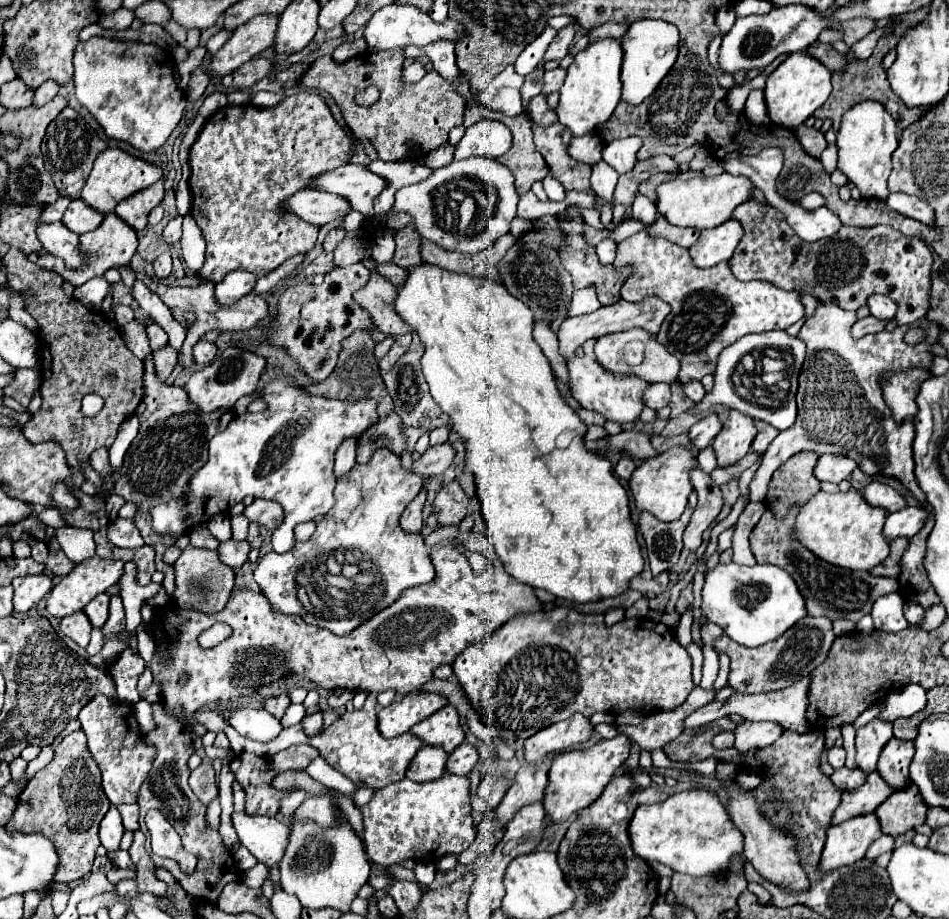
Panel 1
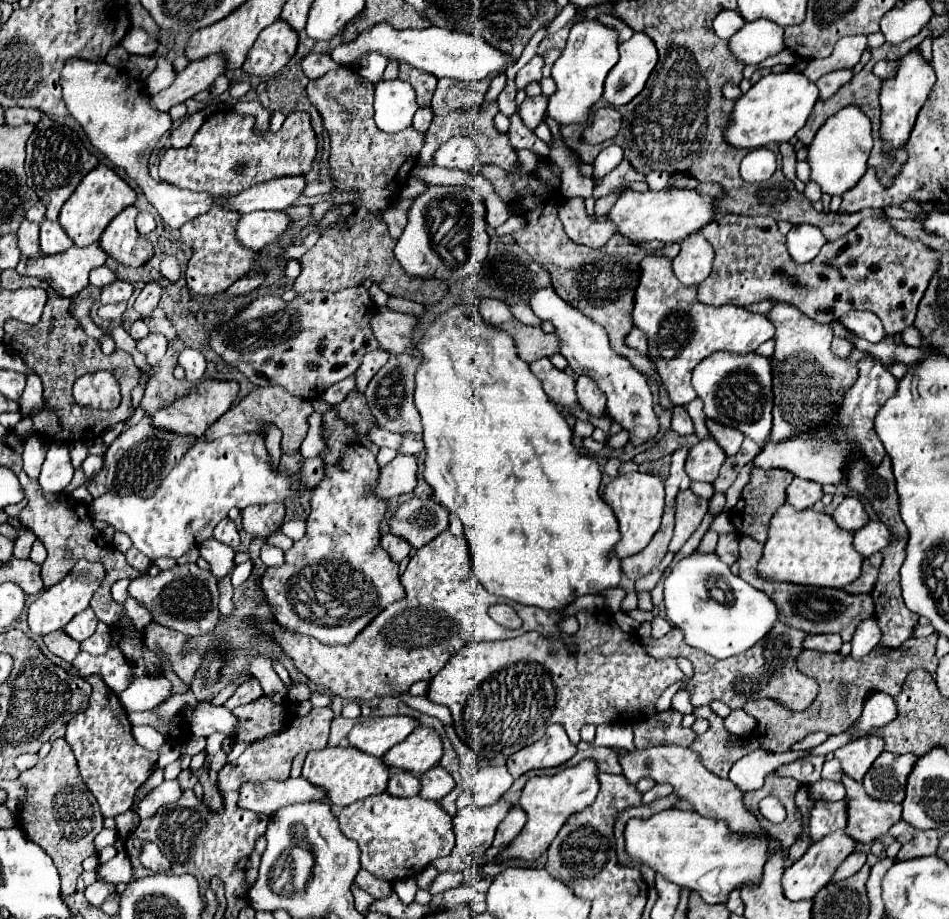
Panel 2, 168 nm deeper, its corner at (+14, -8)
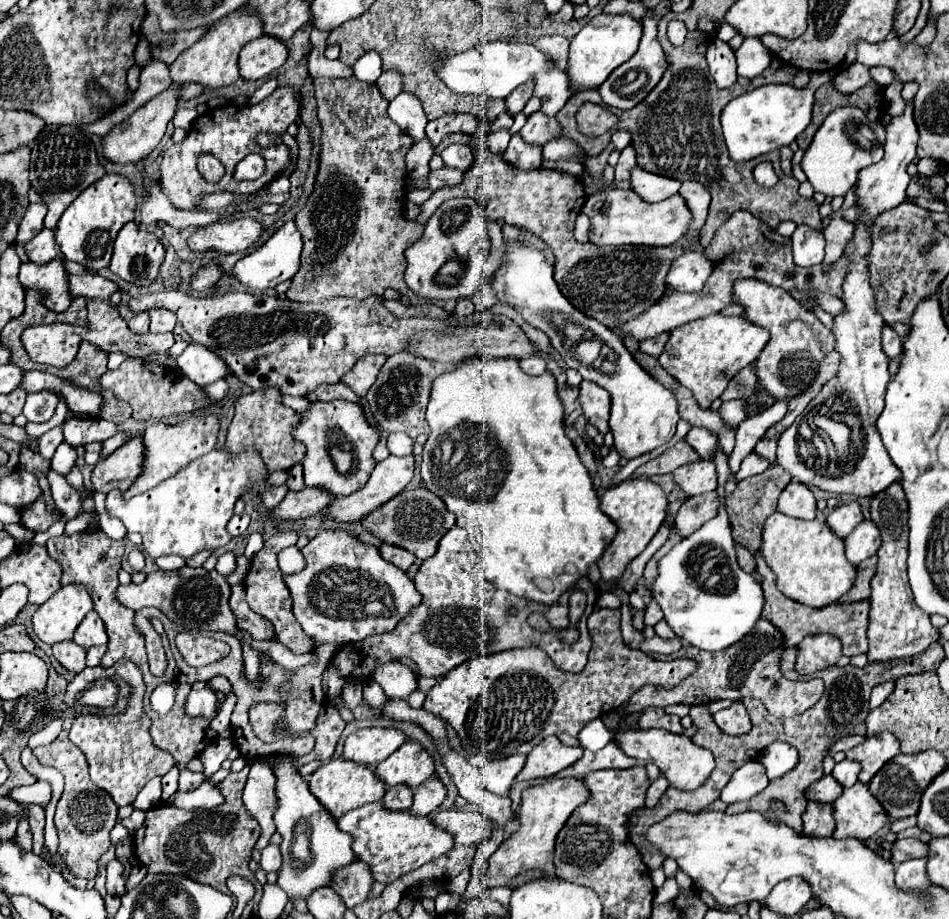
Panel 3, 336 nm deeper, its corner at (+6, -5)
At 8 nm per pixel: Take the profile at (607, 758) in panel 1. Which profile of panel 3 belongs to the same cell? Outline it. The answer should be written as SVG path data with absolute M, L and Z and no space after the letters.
M555 778L545 784L537 784L531 788L525 788L521 808L519 808L519 830L515 830L503 844L497 848L497 852L489 858L489 866L483 874L483 886L505 886L515 874L523 870L541 868L547 872L549 878L555 876L553 872L553 850L555 850L555 838L559 830L565 826L569 816L589 800L589 792L585 788L583 780L577 778Z

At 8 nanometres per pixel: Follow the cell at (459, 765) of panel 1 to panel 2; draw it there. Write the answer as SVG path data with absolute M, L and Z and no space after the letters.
M431 767L429 771L425 771L425 775L419 777L421 779L421 789L419 789L419 797L423 799L433 799L433 801L441 801L451 789L453 789L453 777L437 767Z

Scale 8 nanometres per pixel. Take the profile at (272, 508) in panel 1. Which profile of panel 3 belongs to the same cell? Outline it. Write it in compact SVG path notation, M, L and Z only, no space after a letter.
M303 488L299 492L289 490L287 496L281 500L281 504L275 510L269 510L269 514L275 520L309 518L321 512L331 502L331 498L333 496L321 488Z

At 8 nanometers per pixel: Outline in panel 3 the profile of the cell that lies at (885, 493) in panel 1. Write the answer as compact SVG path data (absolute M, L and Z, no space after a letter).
M847 502L839 508L835 508L829 516L827 516L827 524L829 528L839 536L839 538L847 538L847 534L853 532L853 528L857 528L857 524L863 522L863 514L861 514L861 506L859 502Z

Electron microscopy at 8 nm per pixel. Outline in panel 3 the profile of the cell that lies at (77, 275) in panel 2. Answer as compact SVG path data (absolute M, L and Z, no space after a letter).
M65 258L51 260L49 264L21 264L19 282L25 288L45 290L45 306L55 312L63 312L69 308L73 296L69 296L69 272L65 270Z

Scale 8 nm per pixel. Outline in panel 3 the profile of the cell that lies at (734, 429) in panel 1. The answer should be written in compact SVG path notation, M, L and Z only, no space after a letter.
M697 460L683 464L673 474L685 496L699 496L717 488L717 470L713 460Z

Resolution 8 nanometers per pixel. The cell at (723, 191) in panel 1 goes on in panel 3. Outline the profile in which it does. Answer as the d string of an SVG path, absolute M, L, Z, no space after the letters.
M611 190L607 194L593 194L587 198L583 212L591 218L589 240L601 246L643 244L643 246L671 246L679 242L693 222L693 214L687 208L681 194L673 194L661 202L645 202L633 190Z

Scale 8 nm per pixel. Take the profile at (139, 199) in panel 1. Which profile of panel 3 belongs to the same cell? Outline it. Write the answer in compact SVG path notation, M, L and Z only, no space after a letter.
M131 220L119 230L109 268L127 282L147 286L157 278L163 258L165 248L161 240Z

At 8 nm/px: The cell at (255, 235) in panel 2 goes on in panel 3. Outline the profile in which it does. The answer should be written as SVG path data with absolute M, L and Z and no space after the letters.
M239 216L225 222L215 222L203 226L197 234L189 238L189 246L195 252L215 250L221 254L245 252L253 244L257 244L259 236L263 234L263 224L251 216Z

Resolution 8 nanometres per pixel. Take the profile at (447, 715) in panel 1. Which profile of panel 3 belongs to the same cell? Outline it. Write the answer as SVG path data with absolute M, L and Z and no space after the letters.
M407 740L387 760L379 762L375 772L387 786L407 784L417 788L435 772L435 760L417 740Z

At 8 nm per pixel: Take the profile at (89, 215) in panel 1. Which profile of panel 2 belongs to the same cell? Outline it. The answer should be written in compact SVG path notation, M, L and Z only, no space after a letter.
M43 221L41 223L41 233L39 233L39 249L43 255L55 255L55 253L63 253L71 247L73 243L69 243L69 237L65 235L65 231L61 231L61 225L57 221Z

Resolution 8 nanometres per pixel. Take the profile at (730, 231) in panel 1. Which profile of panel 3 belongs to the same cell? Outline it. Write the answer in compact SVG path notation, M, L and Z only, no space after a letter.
M689 250L673 260L667 274L667 284L671 284L677 292L699 292L711 276L711 270L713 264L703 252Z

